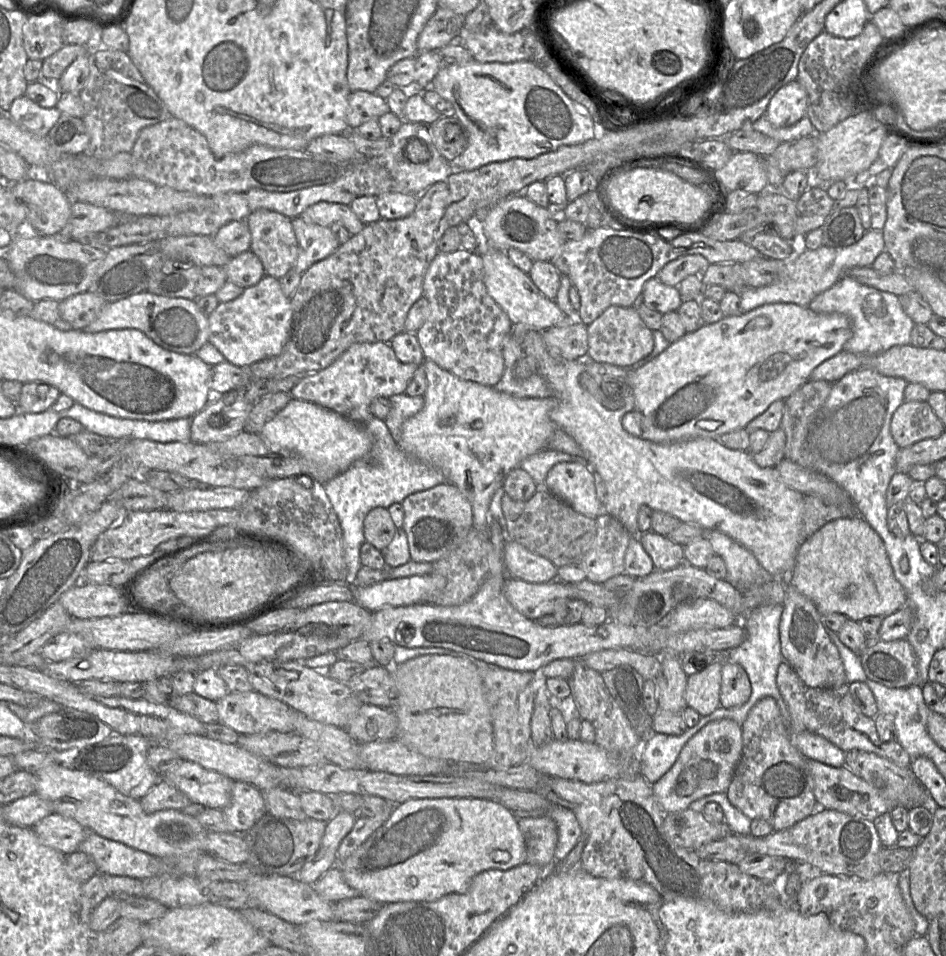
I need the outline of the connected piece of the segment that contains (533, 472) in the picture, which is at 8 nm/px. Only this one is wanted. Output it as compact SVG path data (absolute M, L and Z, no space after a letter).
M545 449L526 457L519 463L518 467L528 472L539 487L544 487L549 470L560 462L578 462L588 465L585 462L585 457Z

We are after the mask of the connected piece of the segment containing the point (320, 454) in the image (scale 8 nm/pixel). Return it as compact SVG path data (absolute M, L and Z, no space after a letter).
M291 399L258 434L272 452L294 452L315 463L315 479L326 484L367 456L373 439L365 426L304 400Z

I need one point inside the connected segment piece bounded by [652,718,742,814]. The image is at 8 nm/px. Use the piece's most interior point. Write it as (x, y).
(706, 764)

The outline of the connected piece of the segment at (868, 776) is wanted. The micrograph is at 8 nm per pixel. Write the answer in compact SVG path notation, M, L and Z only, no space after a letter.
M851 750L846 752L845 765L856 776L862 778L874 787L881 797L891 802L896 802L897 807L905 807L909 810L915 807L930 805L930 792L916 777L910 766L899 767L886 758L862 750Z

